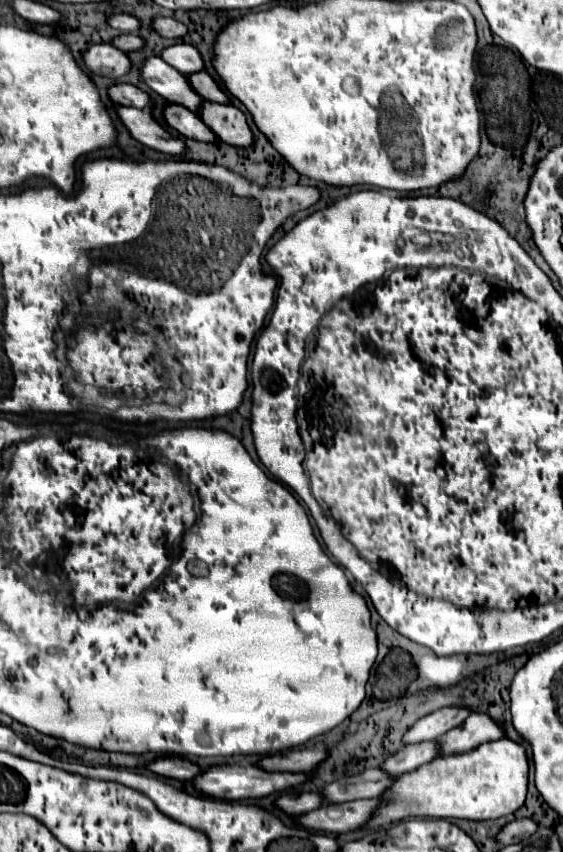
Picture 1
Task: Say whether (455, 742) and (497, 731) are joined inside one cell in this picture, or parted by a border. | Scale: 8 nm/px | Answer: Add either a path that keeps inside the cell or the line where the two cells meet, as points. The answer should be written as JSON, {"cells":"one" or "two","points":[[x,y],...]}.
{"cells":"one","points":[[476,738]]}

